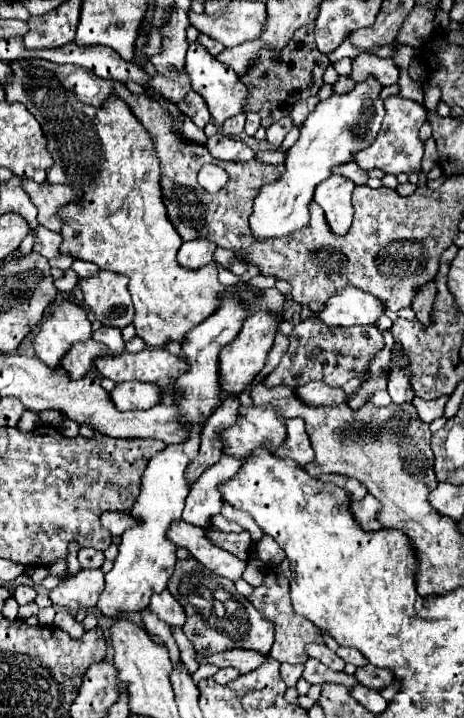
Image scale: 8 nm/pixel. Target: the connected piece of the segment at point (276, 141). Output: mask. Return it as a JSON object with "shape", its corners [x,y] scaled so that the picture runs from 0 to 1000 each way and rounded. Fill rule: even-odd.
{"shape":[[[616,162],[616,164],[608,164],[603,170],[595,170],[595,173],[586,173],[578,181],[573,181],[573,195],[591,203],[591,206],[603,206],[603,201],[608,201],[608,195],[612,195],[612,189],[629,181],[629,164],[625,162]]]}

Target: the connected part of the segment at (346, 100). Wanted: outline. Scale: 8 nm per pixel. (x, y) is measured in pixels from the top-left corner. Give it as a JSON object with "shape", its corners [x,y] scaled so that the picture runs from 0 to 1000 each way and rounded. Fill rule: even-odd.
{"shape":[[[810,111],[767,117],[754,131],[711,134],[685,142],[681,153],[659,164],[642,198],[616,209],[616,240],[586,256],[565,259],[547,276],[547,295],[539,301],[539,320],[552,334],[586,334],[621,329],[668,309],[664,287],[690,253],[716,245],[724,231],[763,226],[763,212],[776,212],[810,195],[828,164],[828,142],[819,139],[823,120]]]}

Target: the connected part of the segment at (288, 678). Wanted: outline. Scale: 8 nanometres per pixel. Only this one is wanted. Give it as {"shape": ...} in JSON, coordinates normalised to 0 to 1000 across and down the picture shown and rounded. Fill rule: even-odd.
{"shape":[[[608,925],[603,942],[616,950],[616,955],[638,955],[638,950],[651,942],[651,933],[655,933],[655,928],[647,928],[647,925]]]}

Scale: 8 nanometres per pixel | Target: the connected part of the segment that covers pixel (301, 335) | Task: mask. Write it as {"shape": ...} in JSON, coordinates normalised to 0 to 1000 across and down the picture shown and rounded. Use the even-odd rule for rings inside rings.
{"shape":[[[672,440],[651,446],[625,465],[625,485],[608,504],[565,529],[573,540],[591,538],[655,538],[672,529],[698,529],[716,540],[737,540],[750,529],[767,526],[815,490],[828,485],[828,471],[815,454],[802,457],[716,457],[690,443]]]}

